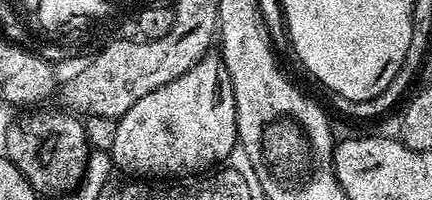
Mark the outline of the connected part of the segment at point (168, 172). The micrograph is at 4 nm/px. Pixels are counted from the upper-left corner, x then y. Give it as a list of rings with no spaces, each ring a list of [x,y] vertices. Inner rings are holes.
[[[207,56],[199,60],[184,76],[173,78],[168,84],[148,92],[144,100],[136,100],[132,108],[118,119],[116,144],[109,150],[113,165],[123,170],[123,175],[137,176],[142,180],[174,180],[179,176],[194,176],[199,172],[217,167],[239,145],[238,125],[236,124],[236,100],[234,85],[222,59]]]

